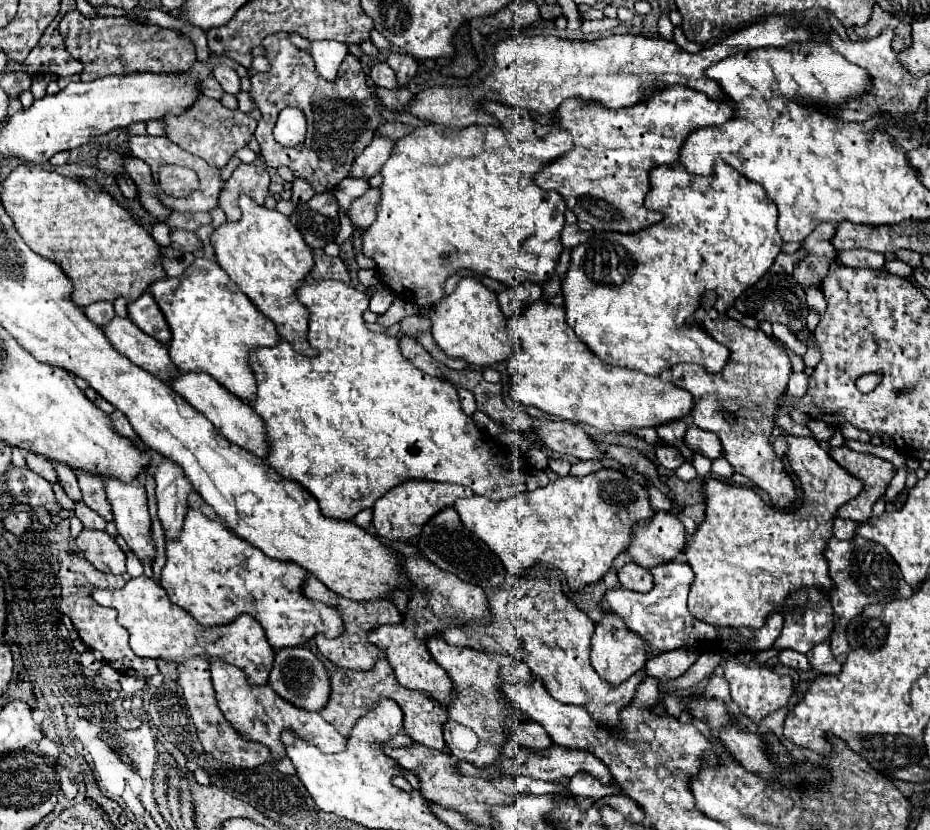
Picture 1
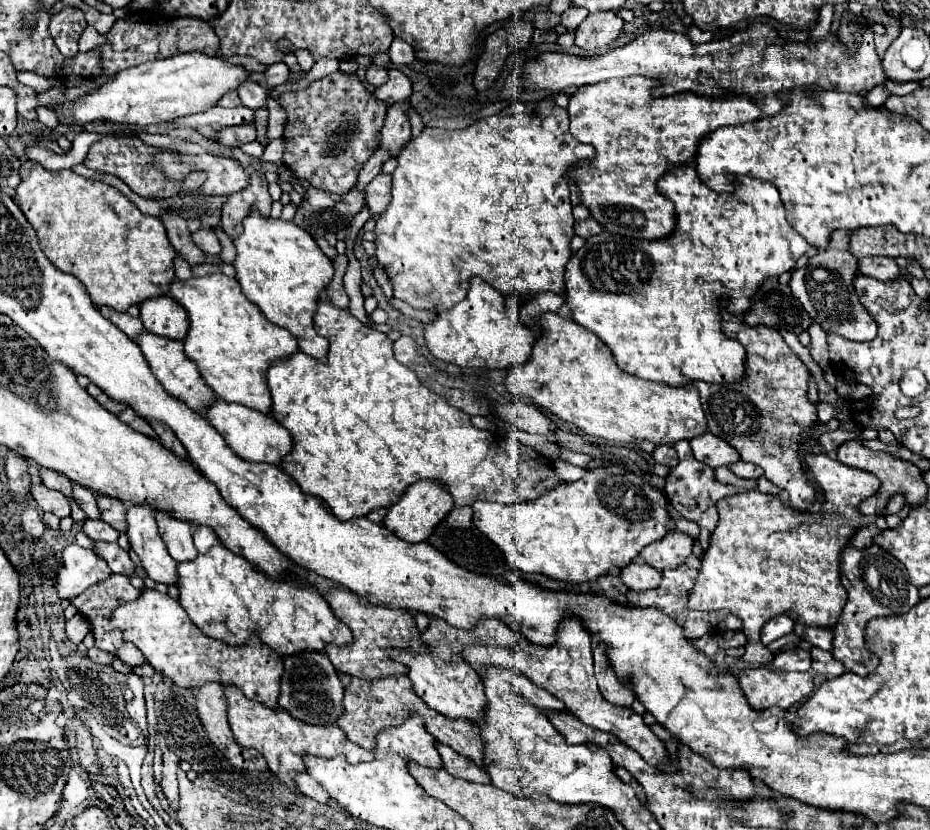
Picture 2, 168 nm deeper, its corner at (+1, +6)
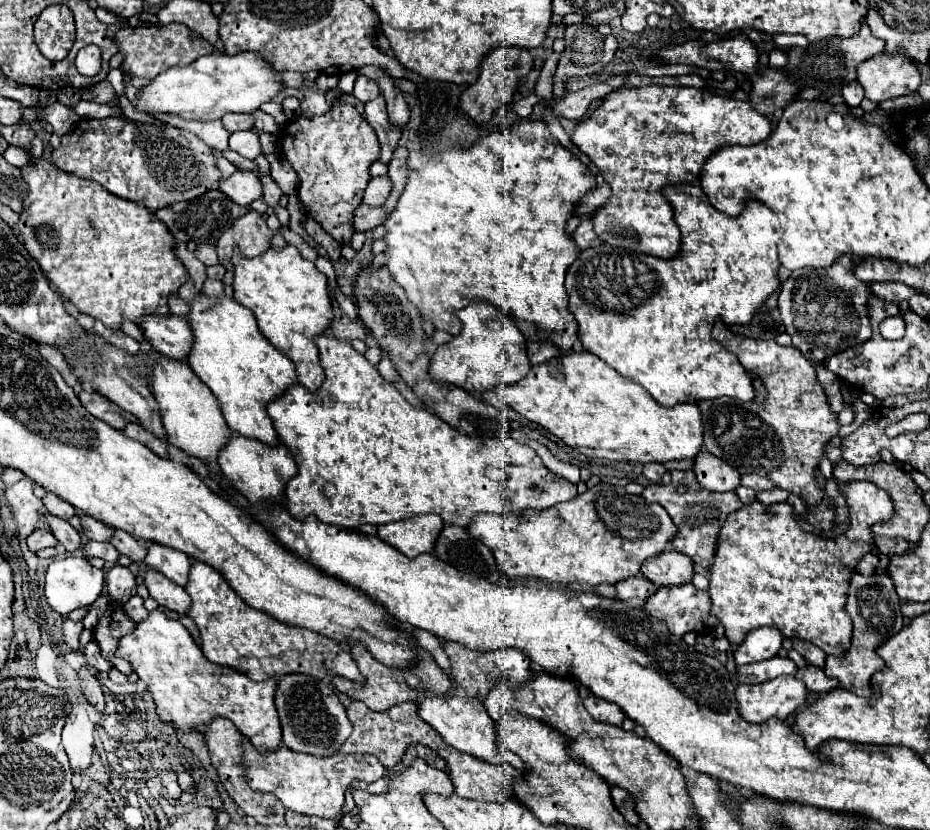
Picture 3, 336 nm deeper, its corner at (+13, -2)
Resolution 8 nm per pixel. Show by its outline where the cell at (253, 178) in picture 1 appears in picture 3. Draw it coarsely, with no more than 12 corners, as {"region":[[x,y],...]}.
{"region":[[255,210],[217,242],[219,262],[231,268],[235,248],[245,258],[265,254],[275,232]]}

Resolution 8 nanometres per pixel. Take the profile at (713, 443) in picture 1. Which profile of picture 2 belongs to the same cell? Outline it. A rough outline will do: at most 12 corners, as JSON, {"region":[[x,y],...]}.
{"region":[[711,432],[691,438],[695,458],[711,468],[739,460],[737,450]]}

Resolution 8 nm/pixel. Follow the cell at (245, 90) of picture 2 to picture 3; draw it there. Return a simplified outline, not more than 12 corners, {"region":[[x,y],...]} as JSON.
{"region":[[257,110],[255,128],[277,134],[279,126],[273,116]]}

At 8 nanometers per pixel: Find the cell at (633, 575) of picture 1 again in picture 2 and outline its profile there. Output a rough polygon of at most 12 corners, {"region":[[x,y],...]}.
{"region":[[645,562],[621,570],[629,590],[653,590],[661,572]]}

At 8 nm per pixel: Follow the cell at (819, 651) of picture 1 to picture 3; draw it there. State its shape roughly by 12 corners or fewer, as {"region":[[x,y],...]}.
{"region":[[817,666],[799,668],[799,680],[811,692],[839,688],[837,678],[825,676]]}

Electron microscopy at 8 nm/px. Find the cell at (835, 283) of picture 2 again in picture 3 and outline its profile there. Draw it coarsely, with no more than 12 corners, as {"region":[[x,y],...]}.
{"region":[[855,262],[791,272],[785,332],[823,364],[871,336]]}

